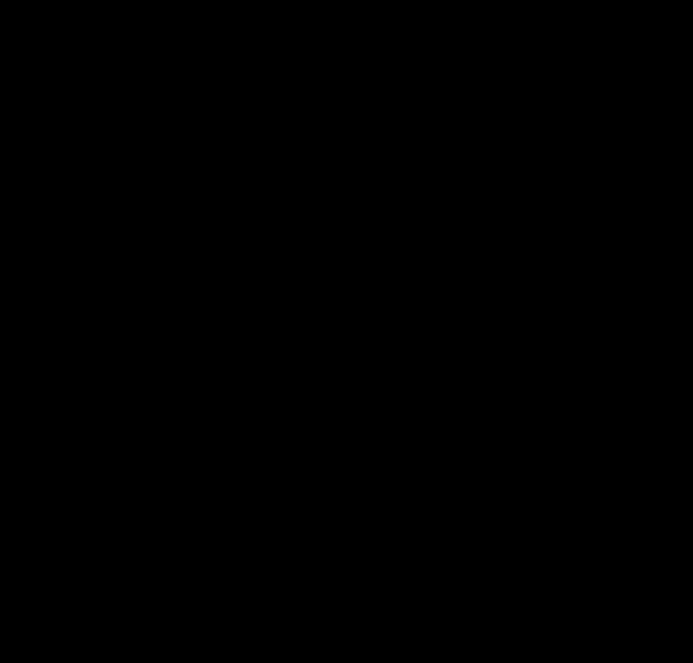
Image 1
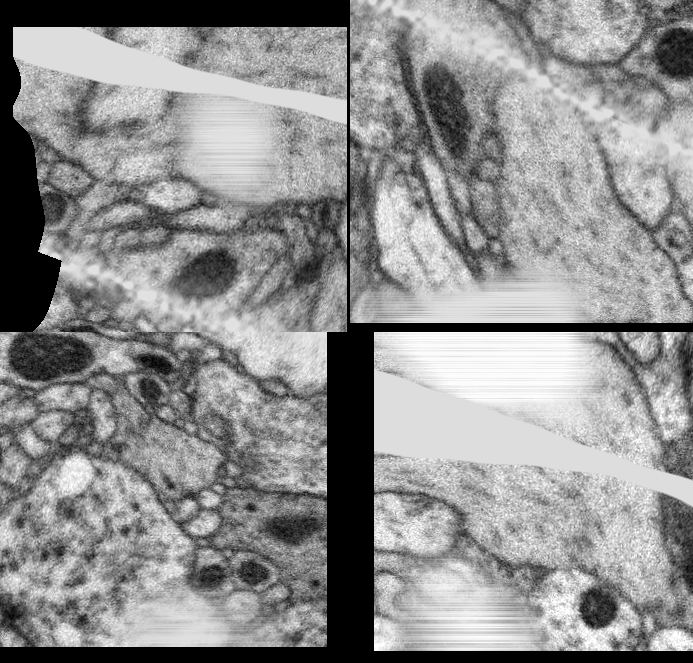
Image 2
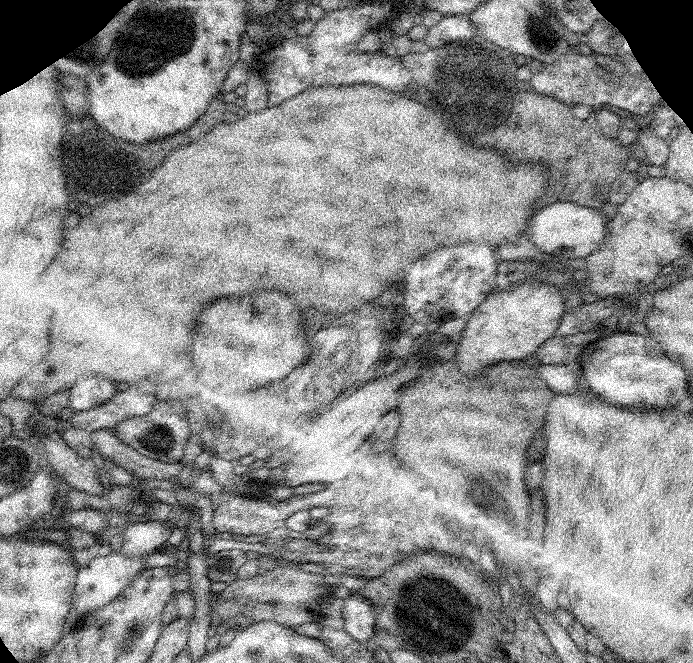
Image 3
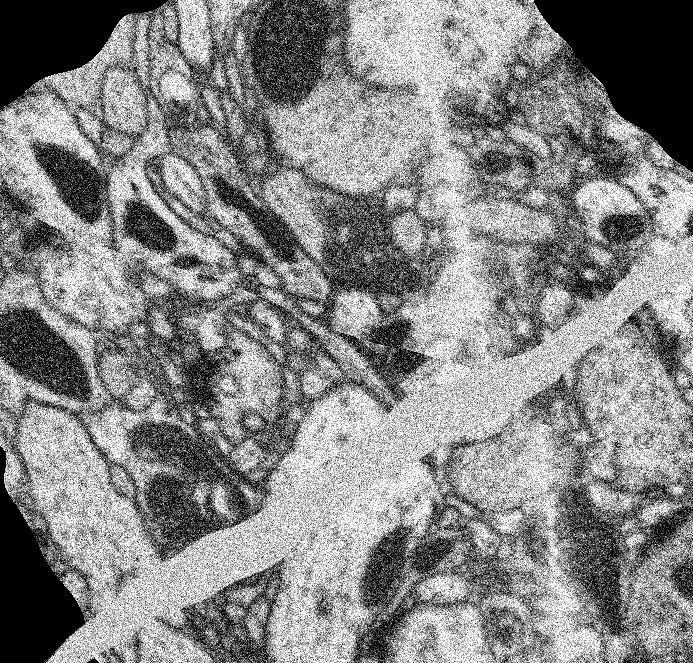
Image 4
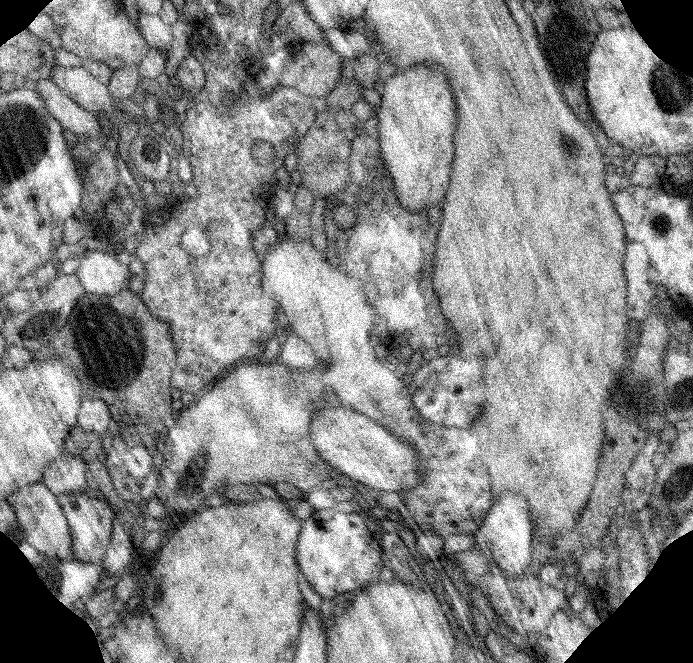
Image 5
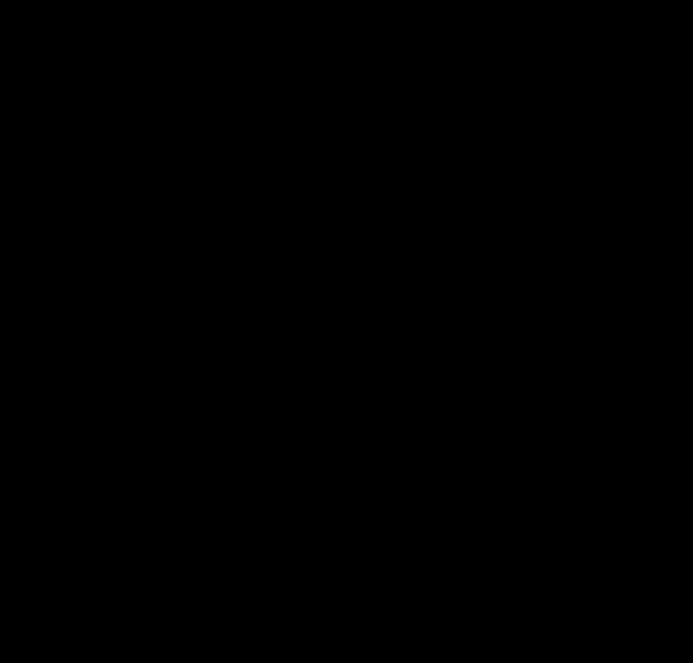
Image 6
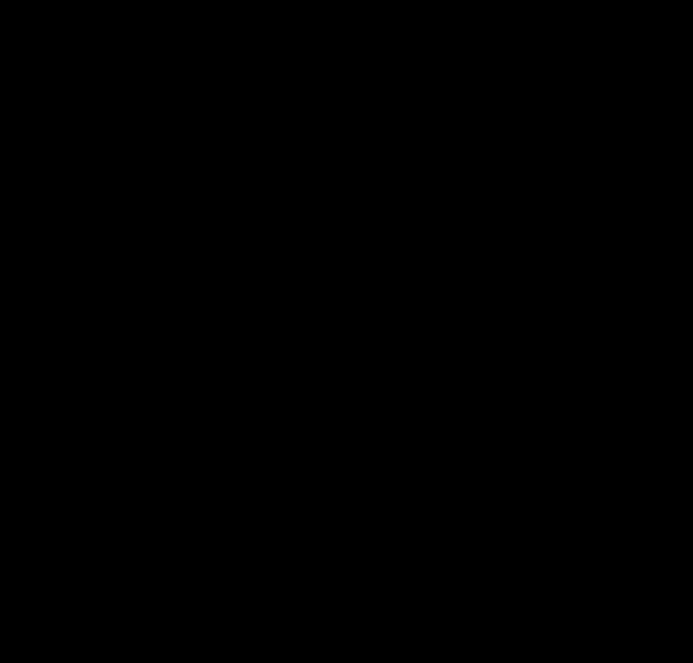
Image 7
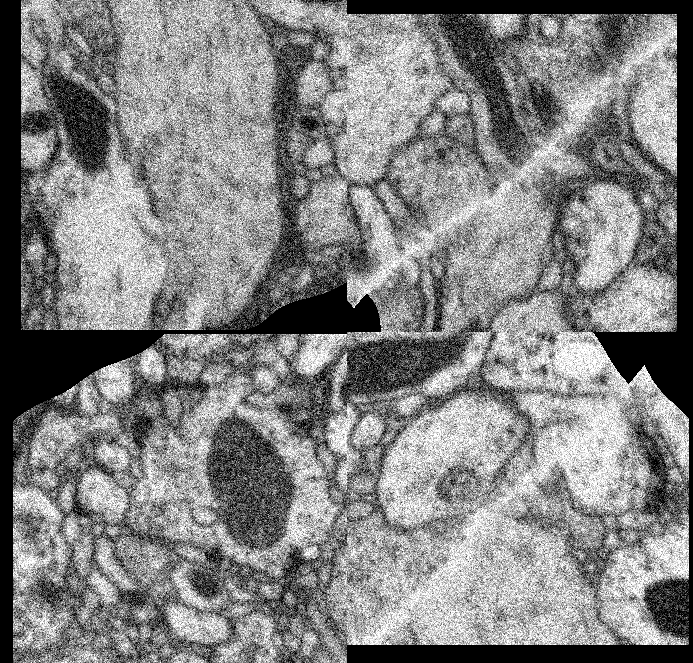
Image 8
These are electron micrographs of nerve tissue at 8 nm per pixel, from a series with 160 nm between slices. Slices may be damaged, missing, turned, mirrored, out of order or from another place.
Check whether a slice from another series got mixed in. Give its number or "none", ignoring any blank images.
4

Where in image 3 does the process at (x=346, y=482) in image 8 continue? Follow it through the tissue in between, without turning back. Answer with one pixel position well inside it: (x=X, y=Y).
(x=158, y=438)

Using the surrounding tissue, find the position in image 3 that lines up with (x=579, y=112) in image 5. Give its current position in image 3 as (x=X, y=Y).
(x=190, y=150)

